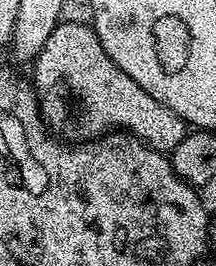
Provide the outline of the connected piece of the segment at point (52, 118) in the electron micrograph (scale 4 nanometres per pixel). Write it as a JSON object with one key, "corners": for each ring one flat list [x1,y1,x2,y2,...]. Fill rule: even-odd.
{"corners":[[59,22,56,30,48,38,48,42,43,46,41,54,35,60,32,71,34,80,32,87,38,100,39,112,42,115,42,122,55,137,61,138,66,142,94,142,99,138,105,137,109,128,118,128,123,133,129,134,136,140,155,148,157,152,167,154,173,152,176,146,186,137,188,125,186,121,180,119,168,106,156,102,152,94,148,94,100,46,100,38,94,32,89,23,86,24,66,24]]}

